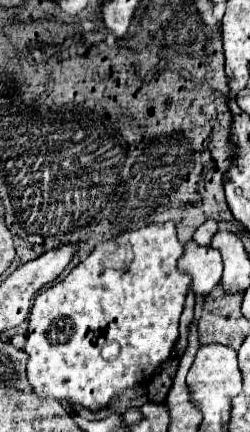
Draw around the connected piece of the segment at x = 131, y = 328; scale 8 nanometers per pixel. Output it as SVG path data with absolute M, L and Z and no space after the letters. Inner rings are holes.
M174 222L150 224L140 230L128 232L126 238L118 244L130 244L134 258L120 268L106 268L104 258L108 250L96 246L94 252L82 260L72 272L46 288L34 300L30 318L28 318L28 338L24 350L28 352L28 380L38 394L38 398L54 398L66 404L80 404L90 410L92 416L110 408L112 398L122 390L132 390L144 386L162 366L178 340L178 320L184 308L184 300L190 288L190 276L176 270L178 258L184 254L182 244L176 238ZM106 340L116 340L120 344L120 354L116 360L104 360L100 348Z

